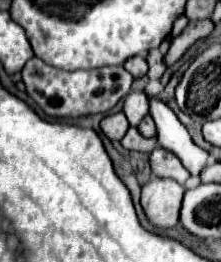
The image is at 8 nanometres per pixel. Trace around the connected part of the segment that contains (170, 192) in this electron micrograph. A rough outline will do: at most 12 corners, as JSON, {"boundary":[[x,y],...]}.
{"boundary":[[153,177],[141,207],[153,227],[173,229],[185,187]]}

